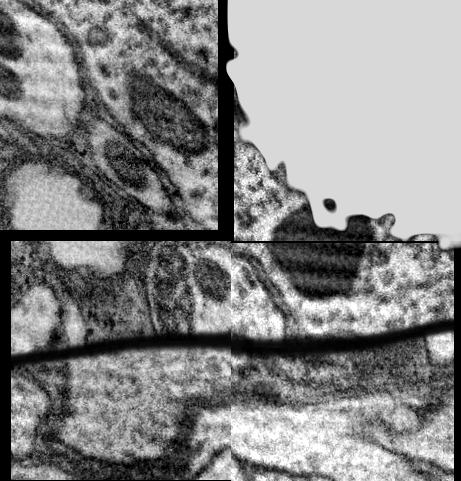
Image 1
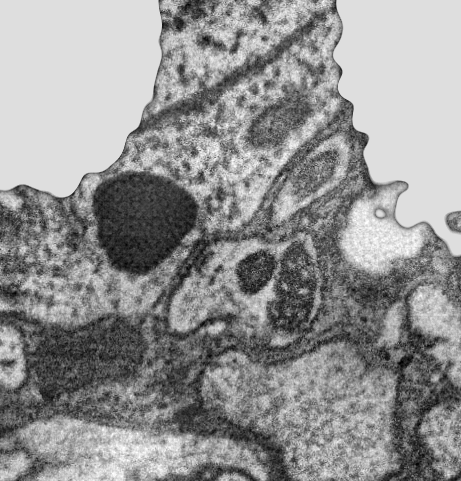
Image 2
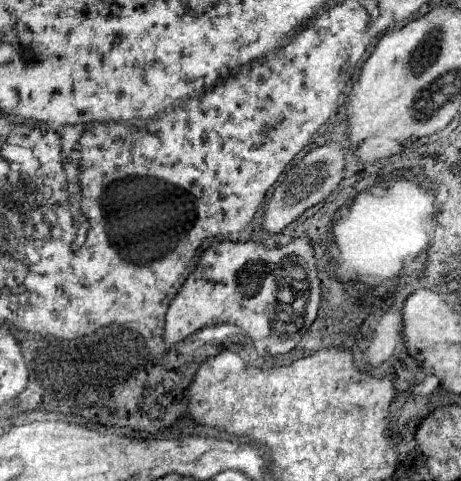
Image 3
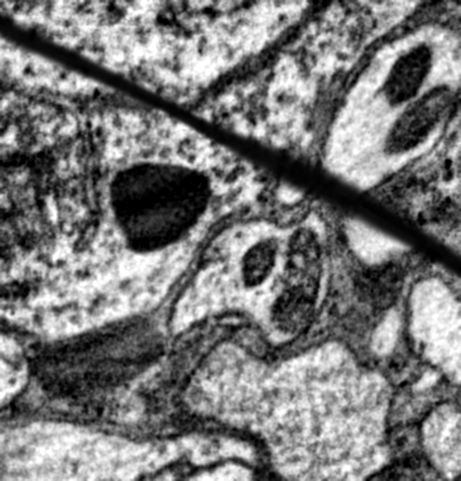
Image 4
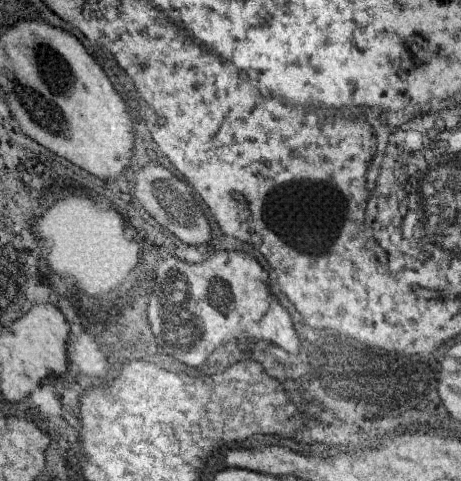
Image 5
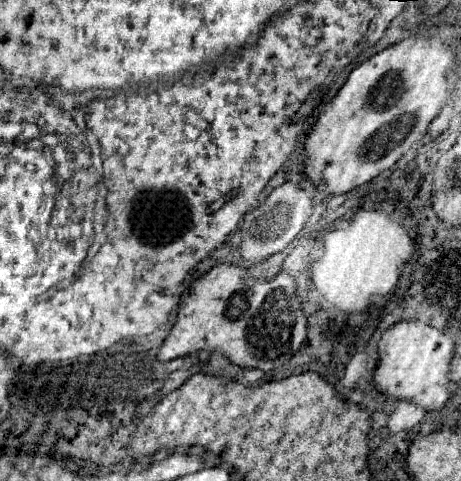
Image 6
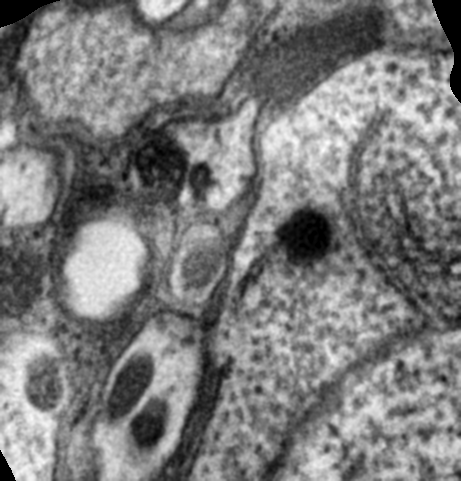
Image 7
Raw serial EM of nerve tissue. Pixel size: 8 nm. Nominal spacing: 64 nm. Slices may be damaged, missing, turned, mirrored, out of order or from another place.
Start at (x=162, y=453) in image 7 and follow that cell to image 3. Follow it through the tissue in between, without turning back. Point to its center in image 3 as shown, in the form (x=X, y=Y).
(x=413, y=85)

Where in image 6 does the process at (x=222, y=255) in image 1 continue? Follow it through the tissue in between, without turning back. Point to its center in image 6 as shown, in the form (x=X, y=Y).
(x=259, y=326)

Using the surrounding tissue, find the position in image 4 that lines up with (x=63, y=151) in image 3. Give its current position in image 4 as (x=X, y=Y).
(x=73, y=133)

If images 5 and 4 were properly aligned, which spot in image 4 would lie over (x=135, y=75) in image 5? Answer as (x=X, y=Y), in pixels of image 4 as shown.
(x=315, y=93)

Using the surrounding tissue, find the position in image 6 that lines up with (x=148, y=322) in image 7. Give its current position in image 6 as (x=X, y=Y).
(x=338, y=196)

